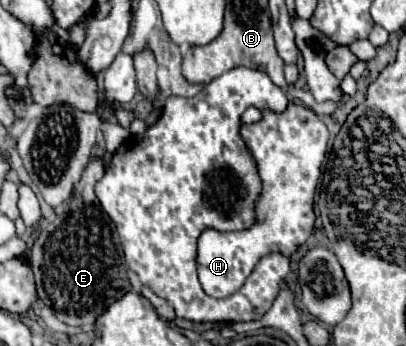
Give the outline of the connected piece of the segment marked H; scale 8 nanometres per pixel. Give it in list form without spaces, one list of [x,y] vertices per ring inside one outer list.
[[[288,103],[286,111],[282,111],[282,113],[274,113],[270,109],[264,109],[260,121],[240,127],[240,135],[242,135],[242,139],[246,143],[246,149],[250,151],[252,159],[256,161],[258,175],[262,179],[262,195],[258,195],[256,223],[250,229],[228,231],[228,233],[206,229],[198,237],[198,257],[196,257],[198,279],[200,279],[202,289],[210,297],[216,297],[216,299],[230,297],[232,293],[236,293],[244,285],[244,281],[248,279],[248,275],[252,273],[252,269],[256,267],[256,263],[264,255],[276,251],[276,253],[282,253],[282,255],[290,257],[314,233],[314,223],[316,223],[314,197],[316,197],[318,179],[322,175],[322,163],[324,163],[324,157],[326,157],[328,139],[330,139],[330,133],[326,129],[326,125],[318,119],[318,115],[312,109],[308,109],[304,105],[298,105],[298,103]]]

